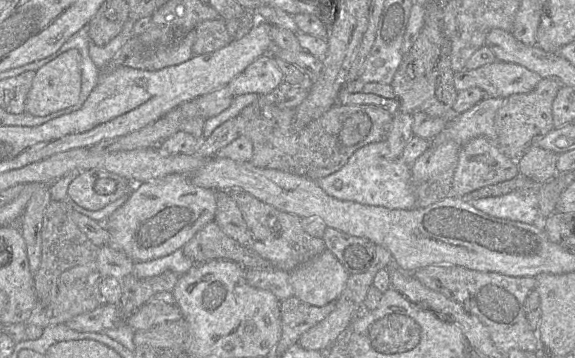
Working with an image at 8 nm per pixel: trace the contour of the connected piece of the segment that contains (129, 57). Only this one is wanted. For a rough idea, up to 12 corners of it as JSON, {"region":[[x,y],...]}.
{"region":[[195,31],[174,47],[133,36],[111,66],[157,71],[192,58]]}

